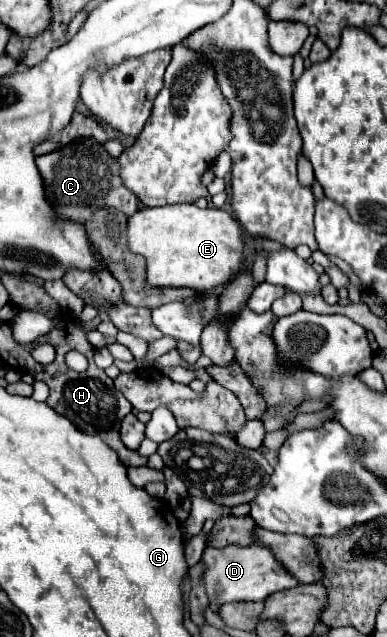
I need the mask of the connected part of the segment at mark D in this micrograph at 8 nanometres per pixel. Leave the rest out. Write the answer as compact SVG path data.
M258 544L250 546L226 546L226 548L206 548L202 554L204 568L204 586L210 602L216 602L218 606L228 602L260 602L266 596L294 588L298 580L286 572L282 566L278 566L278 560L272 552L268 552L264 546Z

